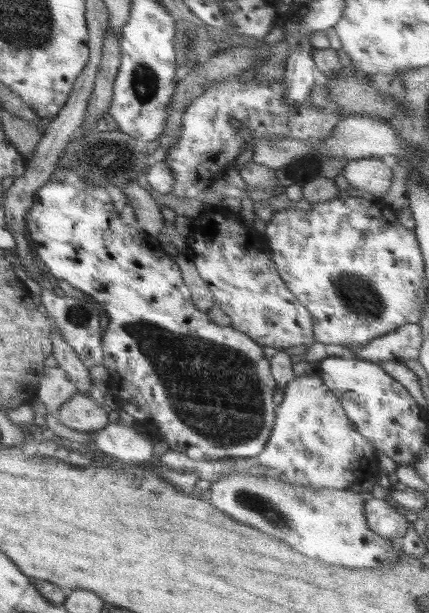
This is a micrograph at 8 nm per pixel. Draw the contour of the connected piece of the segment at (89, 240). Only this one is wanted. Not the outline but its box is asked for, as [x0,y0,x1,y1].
[25,178,277,462]

